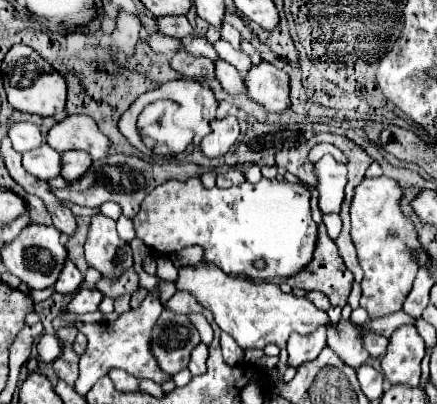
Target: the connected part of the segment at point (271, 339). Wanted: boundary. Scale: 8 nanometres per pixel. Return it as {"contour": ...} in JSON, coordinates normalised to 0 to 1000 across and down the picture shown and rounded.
{"contour":[[[449,656],[449,661],[416,661],[412,686],[403,700],[407,720],[439,725],[453,750],[462,750],[471,765],[485,770],[490,795],[508,819],[535,834],[535,844],[554,864],[604,864],[613,849],[632,849],[641,859],[636,943],[648,943],[657,913],[659,874],[652,866],[654,839],[664,824],[691,824],[705,829],[732,804],[755,804],[755,790],[741,770],[723,765],[700,735],[673,735],[668,725],[645,725],[636,705],[622,700],[595,700],[581,705],[563,691],[535,691],[522,686],[513,671],[481,661],[481,656]]]}

